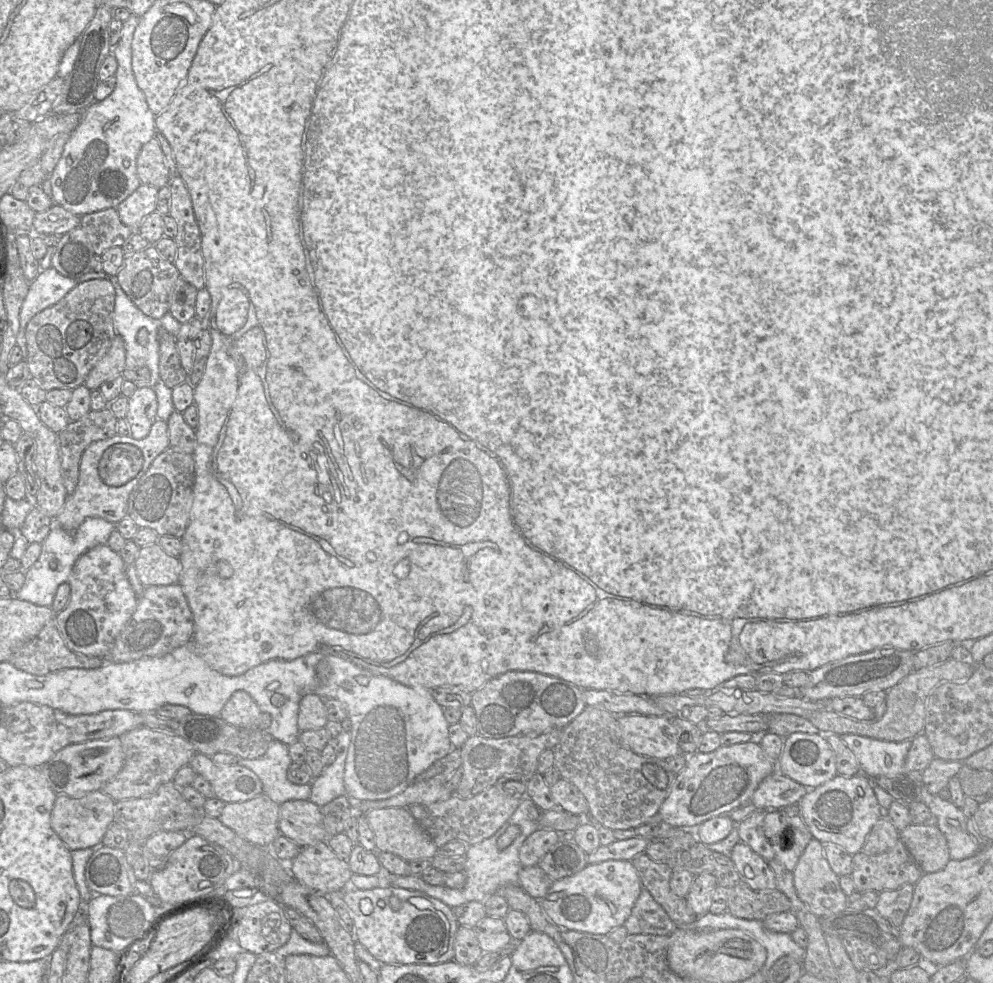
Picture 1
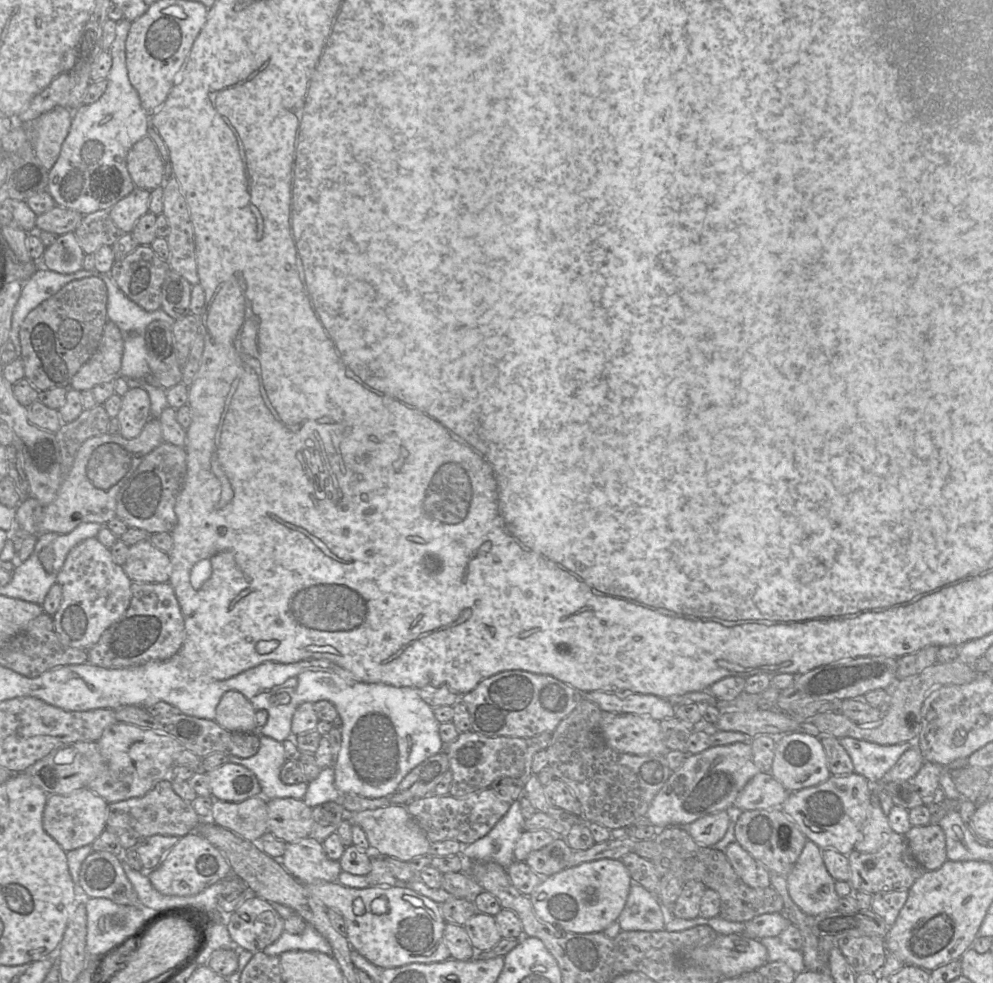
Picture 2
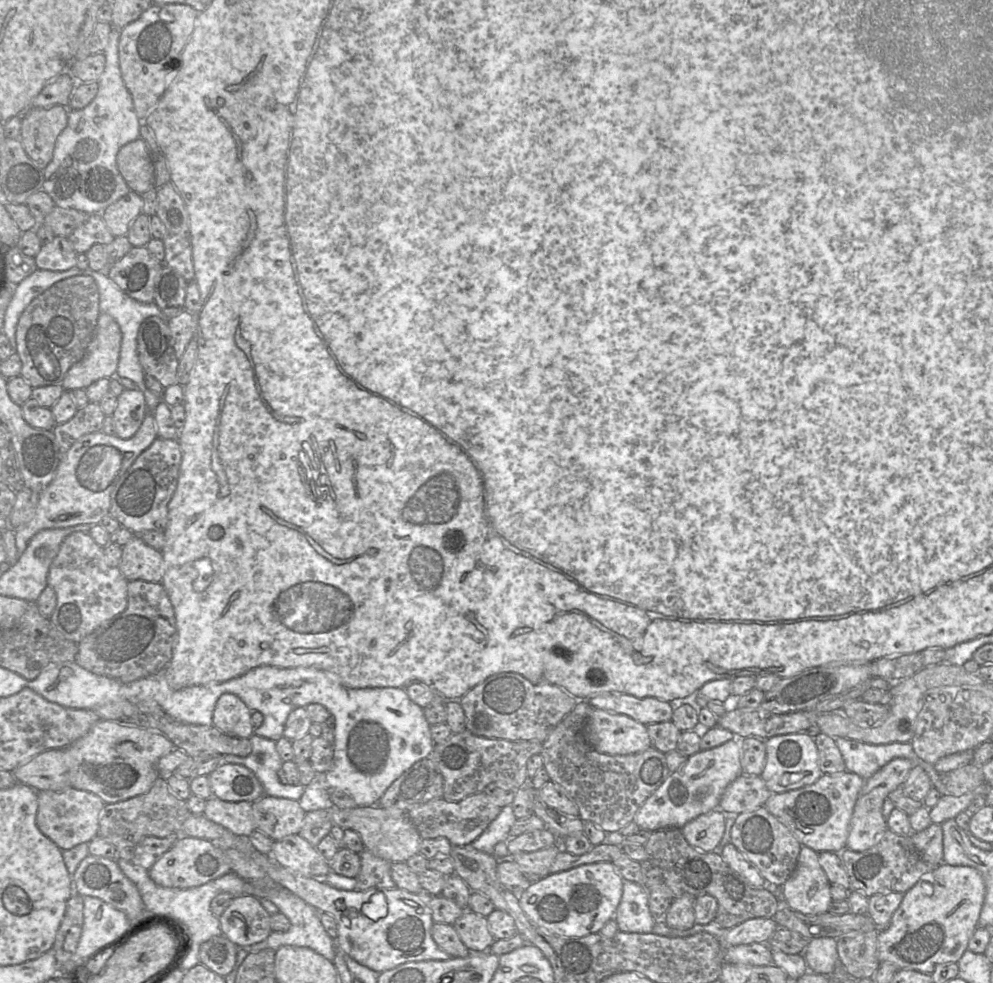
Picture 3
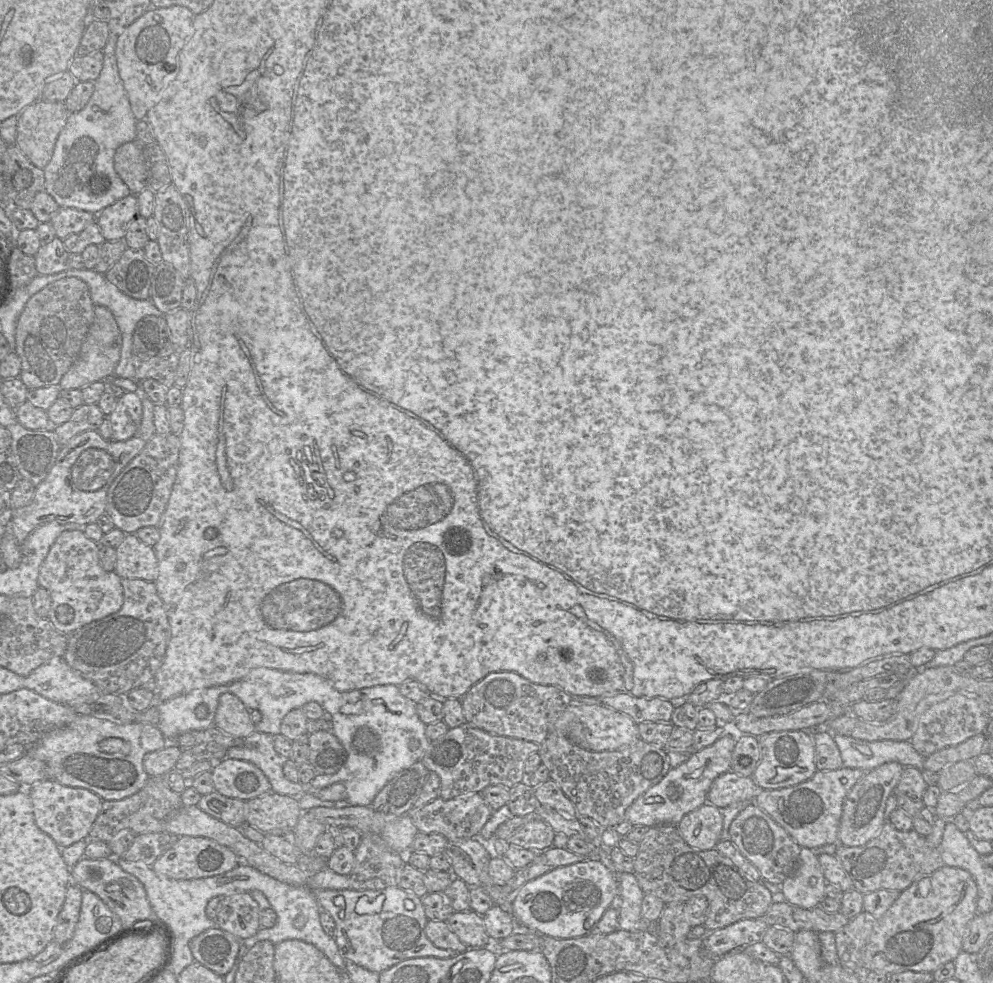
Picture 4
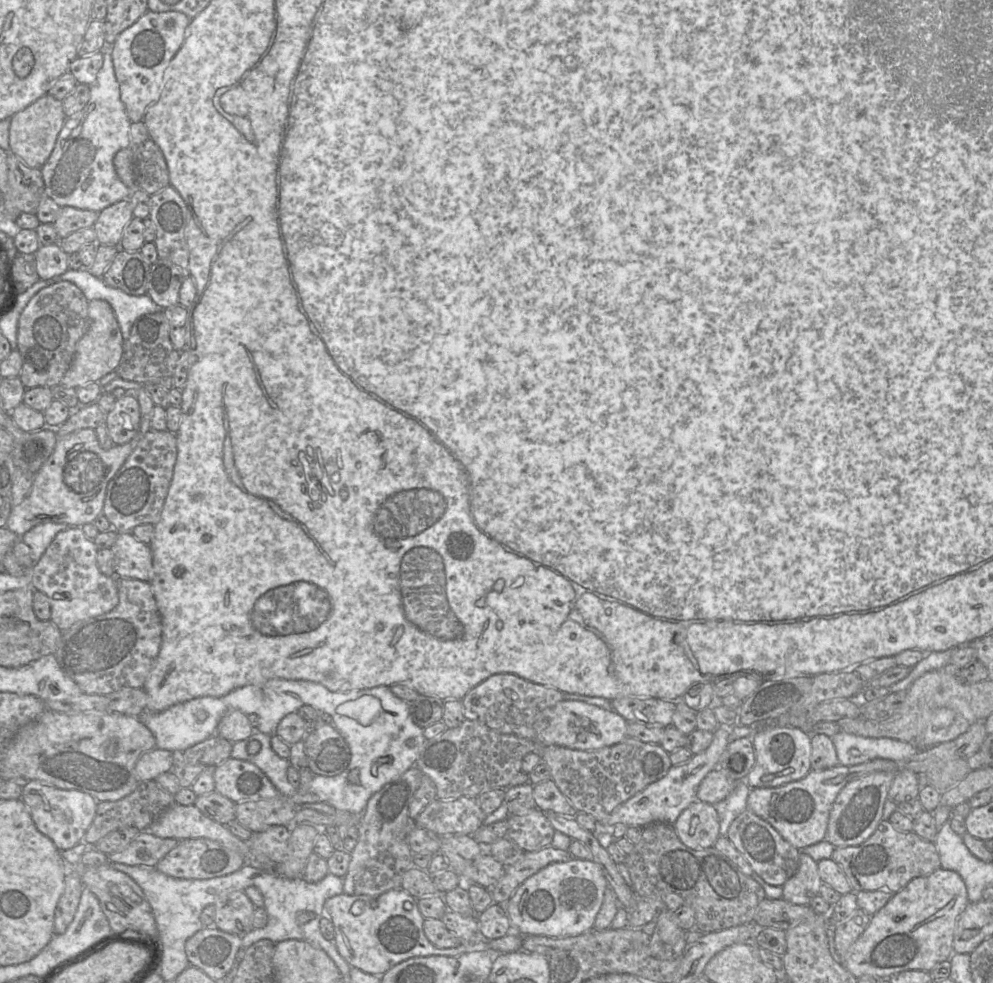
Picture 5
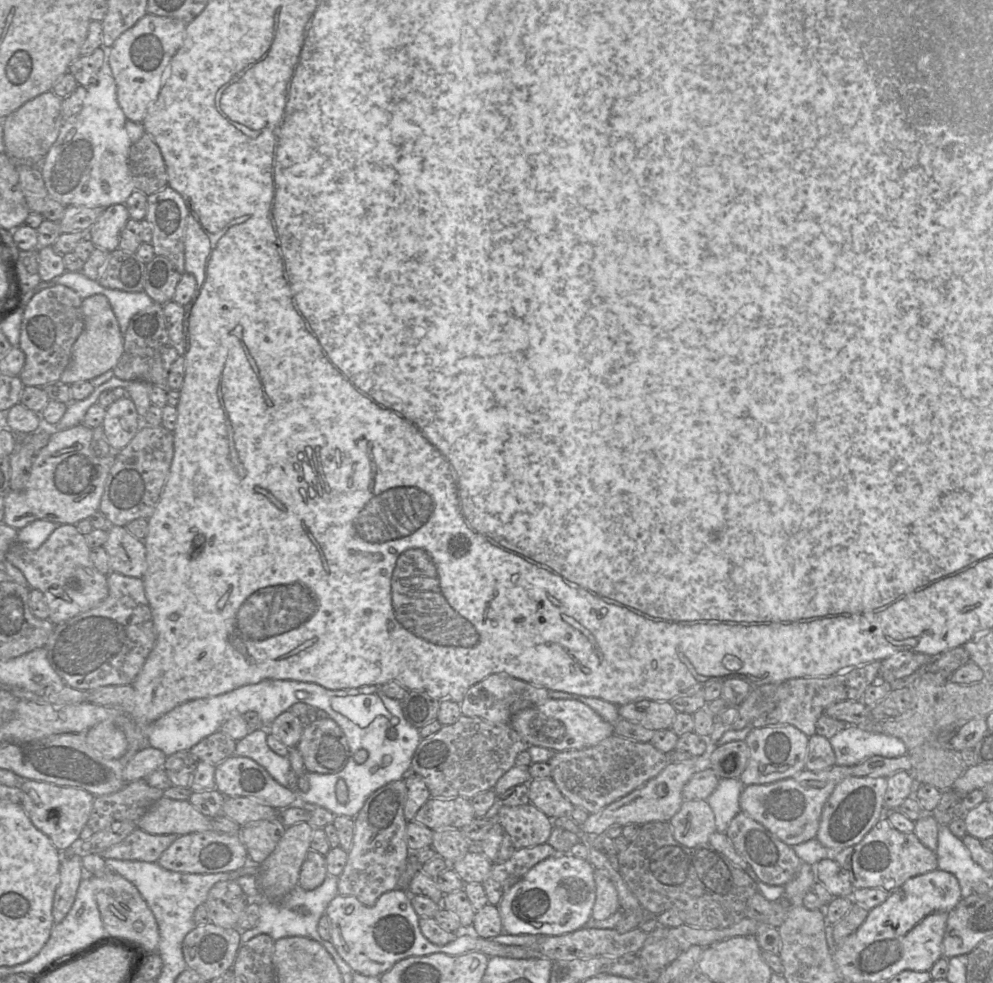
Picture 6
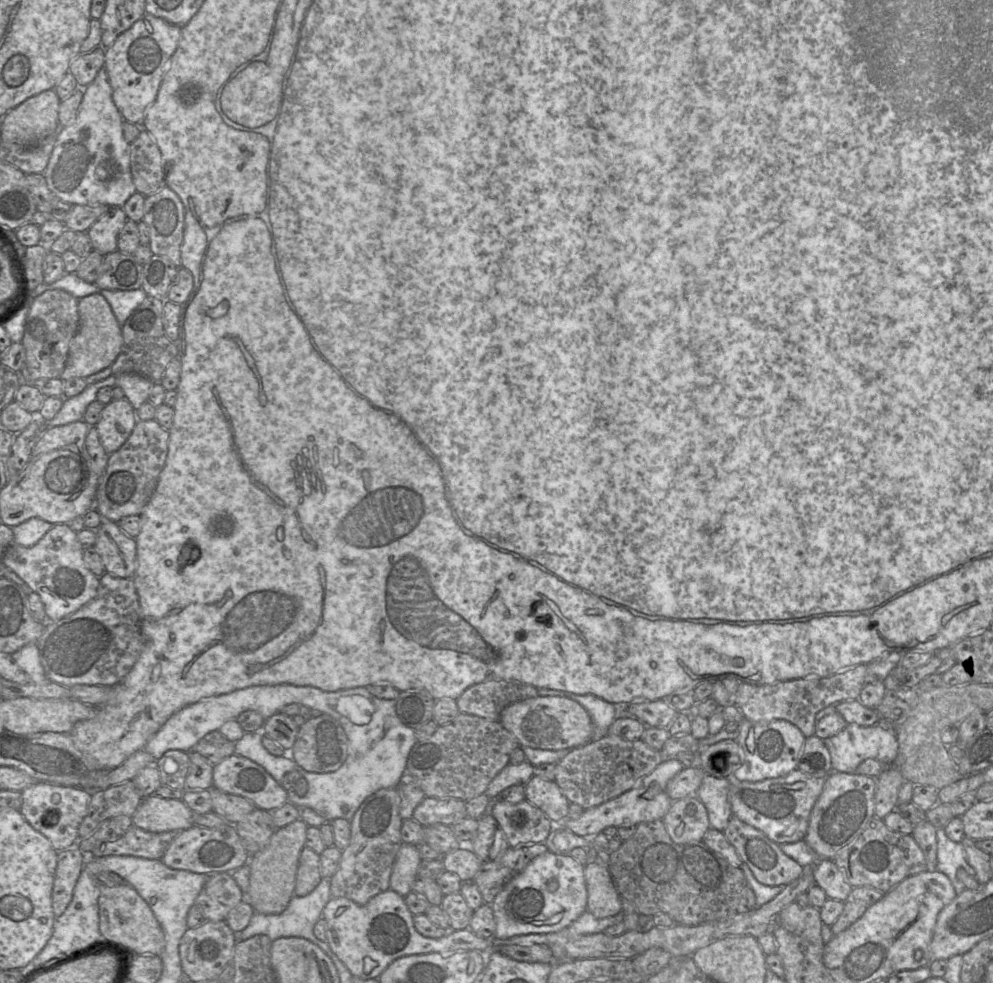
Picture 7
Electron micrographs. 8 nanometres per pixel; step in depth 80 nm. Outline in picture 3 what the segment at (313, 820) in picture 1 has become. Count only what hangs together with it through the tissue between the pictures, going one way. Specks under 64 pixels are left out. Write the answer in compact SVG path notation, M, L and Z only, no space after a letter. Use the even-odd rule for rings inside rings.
M262 795L252 804L256 829L273 841L291 834L299 834L306 812L299 801Z

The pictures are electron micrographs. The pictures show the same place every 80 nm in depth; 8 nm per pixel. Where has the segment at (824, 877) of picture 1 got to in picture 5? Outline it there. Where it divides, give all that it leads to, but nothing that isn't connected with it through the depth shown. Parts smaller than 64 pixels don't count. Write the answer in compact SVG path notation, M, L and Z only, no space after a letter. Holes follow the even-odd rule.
M801 852L797 872L782 886L782 899L795 905L810 905L811 900L819 895L821 884L818 863Z

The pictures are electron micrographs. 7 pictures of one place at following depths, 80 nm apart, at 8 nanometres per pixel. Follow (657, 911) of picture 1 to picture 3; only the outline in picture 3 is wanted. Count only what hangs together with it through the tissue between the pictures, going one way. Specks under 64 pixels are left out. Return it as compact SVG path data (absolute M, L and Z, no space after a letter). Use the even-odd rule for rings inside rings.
M623 879L623 893L614 916L620 931L630 933L652 932L654 924L658 918L655 918L651 914L648 899L648 890L646 888L635 882Z

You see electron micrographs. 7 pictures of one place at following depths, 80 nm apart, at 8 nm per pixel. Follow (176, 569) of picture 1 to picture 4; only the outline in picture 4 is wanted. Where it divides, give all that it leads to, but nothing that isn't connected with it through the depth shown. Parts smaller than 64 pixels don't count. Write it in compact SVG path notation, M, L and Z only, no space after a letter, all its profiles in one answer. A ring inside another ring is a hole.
M126 534L116 548L115 572L121 579L143 579L155 582L158 559L153 547L143 543L136 534Z

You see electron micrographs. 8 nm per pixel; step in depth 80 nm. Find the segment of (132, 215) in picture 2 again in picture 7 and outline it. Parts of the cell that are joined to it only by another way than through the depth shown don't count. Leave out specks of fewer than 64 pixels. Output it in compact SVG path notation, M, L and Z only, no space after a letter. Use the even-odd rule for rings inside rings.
M109 207L86 232L93 249L102 255L116 251L118 235L127 219L121 207Z

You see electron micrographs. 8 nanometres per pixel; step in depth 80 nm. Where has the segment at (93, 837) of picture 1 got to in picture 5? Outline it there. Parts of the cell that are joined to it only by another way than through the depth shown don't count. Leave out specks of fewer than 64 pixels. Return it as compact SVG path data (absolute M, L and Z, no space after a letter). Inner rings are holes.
M23 780L21 799L27 806L36 828L50 838L59 851L71 849L83 842L94 820L98 804L97 800L88 793L60 789L38 780Z

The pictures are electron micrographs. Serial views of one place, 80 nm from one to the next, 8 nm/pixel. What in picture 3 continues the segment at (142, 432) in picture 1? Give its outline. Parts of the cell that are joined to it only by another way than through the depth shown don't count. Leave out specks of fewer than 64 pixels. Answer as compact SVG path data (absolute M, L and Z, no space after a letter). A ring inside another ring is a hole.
M124 389L117 399L118 405L112 414L115 435L129 439L137 432L148 413L145 397L139 389Z

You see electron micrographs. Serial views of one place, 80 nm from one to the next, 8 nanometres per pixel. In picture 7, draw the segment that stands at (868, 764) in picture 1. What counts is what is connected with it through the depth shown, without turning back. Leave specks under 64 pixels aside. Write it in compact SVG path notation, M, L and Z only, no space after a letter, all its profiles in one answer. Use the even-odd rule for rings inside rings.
M877 723L870 726L848 724L835 736L823 740L829 750L833 772L853 774L856 768L867 759L876 759L884 764L893 765L898 754L898 740L894 731Z

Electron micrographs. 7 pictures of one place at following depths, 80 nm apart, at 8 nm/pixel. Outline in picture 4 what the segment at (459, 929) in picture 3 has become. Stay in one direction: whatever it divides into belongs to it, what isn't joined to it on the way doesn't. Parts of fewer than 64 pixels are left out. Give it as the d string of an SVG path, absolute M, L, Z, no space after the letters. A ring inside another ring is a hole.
M473 910L454 912L446 923L468 948L484 948L493 943L486 932L483 916Z

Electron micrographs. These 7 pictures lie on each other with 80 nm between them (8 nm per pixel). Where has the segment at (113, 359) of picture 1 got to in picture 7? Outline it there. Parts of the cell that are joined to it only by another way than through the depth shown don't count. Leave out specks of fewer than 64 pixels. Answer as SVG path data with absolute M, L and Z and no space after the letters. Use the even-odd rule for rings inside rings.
M99 293L78 300L79 329L69 346L65 368L59 378L86 378L107 367L115 361L122 347L121 326L107 300Z

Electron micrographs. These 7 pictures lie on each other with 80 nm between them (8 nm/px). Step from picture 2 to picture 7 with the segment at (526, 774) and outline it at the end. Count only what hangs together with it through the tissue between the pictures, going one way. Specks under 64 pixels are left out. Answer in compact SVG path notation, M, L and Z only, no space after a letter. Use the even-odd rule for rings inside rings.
M459 713L453 721L438 726L427 739L411 748L406 772L410 773L430 798L458 798L467 802L485 794L494 777L509 764L510 755L520 745L499 720Z

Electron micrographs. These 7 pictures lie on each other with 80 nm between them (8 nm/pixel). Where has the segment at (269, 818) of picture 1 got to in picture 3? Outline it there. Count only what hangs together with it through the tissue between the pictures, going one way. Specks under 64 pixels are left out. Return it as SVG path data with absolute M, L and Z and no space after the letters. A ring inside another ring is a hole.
M211 796L206 800L204 816L238 836L249 837L256 830L253 802L227 802Z

